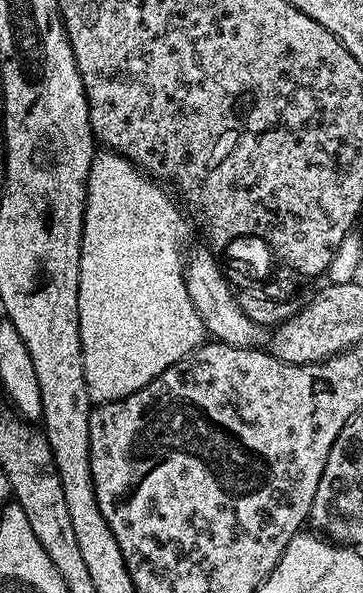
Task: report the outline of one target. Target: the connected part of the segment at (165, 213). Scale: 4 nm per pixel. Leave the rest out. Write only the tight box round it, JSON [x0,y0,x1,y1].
[77,149,207,405]

